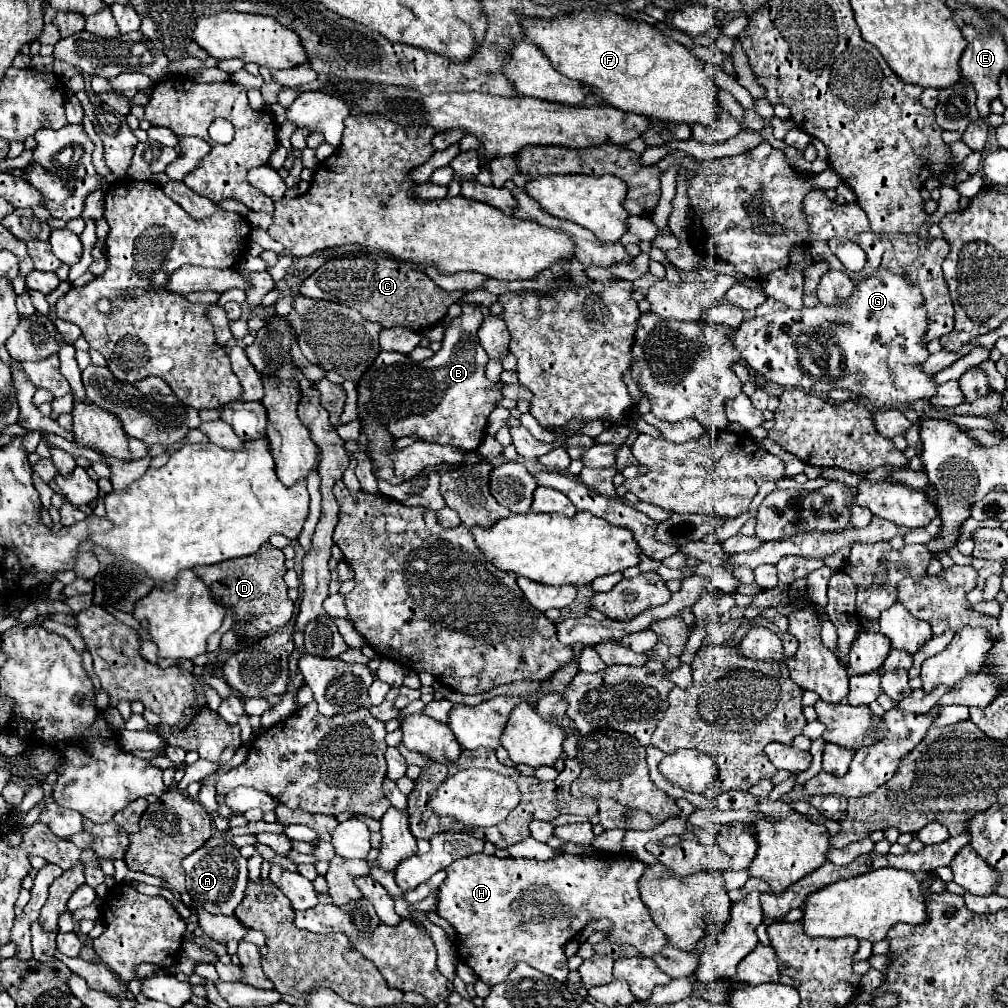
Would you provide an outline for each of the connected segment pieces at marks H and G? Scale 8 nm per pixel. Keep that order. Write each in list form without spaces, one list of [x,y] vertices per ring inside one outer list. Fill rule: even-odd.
[[[477,853],[465,859],[457,859],[445,869],[447,877],[439,887],[437,915],[447,919],[455,927],[455,931],[459,933],[459,957],[475,971],[475,975],[483,983],[501,983],[521,961],[563,983],[569,975],[563,945],[577,933],[581,933],[591,921],[609,919],[611,927],[605,931],[607,941],[617,945],[631,945],[639,951],[641,957],[653,957],[665,947],[665,935],[657,931],[657,925],[651,921],[651,915],[639,897],[637,883],[645,873],[645,867],[647,865],[643,861],[627,855],[617,855],[617,859],[603,859],[561,853],[553,859],[537,861],[513,857],[499,859]]]
[[[875,271],[873,275],[869,275],[867,279],[863,279],[861,283],[857,283],[853,287],[853,295],[845,301],[845,303],[839,303],[835,307],[827,307],[823,303],[817,303],[815,307],[803,307],[801,311],[793,311],[793,309],[785,309],[785,311],[775,311],[771,315],[765,315],[765,317],[753,317],[753,319],[747,319],[743,321],[737,329],[733,329],[733,337],[731,341],[735,343],[737,351],[741,353],[741,357],[747,361],[747,365],[763,375],[765,379],[773,381],[773,383],[779,383],[783,387],[797,387],[797,389],[803,389],[807,393],[813,393],[817,397],[825,397],[831,389],[847,389],[859,397],[865,397],[873,407],[901,407],[905,403],[915,403],[915,401],[921,401],[921,399],[931,399],[933,395],[937,395],[937,383],[933,379],[933,375],[927,375],[921,365],[927,361],[929,357],[929,351],[927,351],[927,345],[921,343],[921,339],[925,337],[925,331],[927,331],[927,323],[929,323],[929,317],[927,317],[927,309],[923,307],[923,295],[921,295],[921,289],[917,285],[913,285],[911,281],[907,281],[905,277],[901,277],[899,273],[891,273],[891,271]],[[829,337],[837,343],[837,349],[839,349],[839,355],[833,357],[829,353]]]

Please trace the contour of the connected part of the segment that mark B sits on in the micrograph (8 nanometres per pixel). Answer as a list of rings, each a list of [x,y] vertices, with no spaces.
[[[463,303],[461,309],[463,313],[457,319],[453,319],[445,331],[443,347],[431,359],[415,363],[407,355],[381,351],[371,367],[371,373],[367,369],[367,373],[363,375],[359,383],[359,407],[369,409],[379,423],[385,423],[395,439],[419,435],[429,443],[453,445],[465,451],[475,451],[479,447],[485,435],[487,417],[497,407],[497,401],[503,399],[503,393],[499,385],[489,381],[485,375],[485,365],[489,357],[485,355],[485,351],[481,351],[481,345],[477,343],[477,329],[483,323],[483,313],[479,305],[473,303]]]

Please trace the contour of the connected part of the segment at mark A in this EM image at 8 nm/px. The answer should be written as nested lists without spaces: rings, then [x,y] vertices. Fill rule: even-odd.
[[[213,835],[193,851],[189,857],[183,859],[183,869],[187,877],[187,893],[193,901],[197,901],[205,911],[213,915],[233,915],[235,907],[243,901],[247,889],[247,859],[241,857],[239,849],[225,839],[223,835]]]

